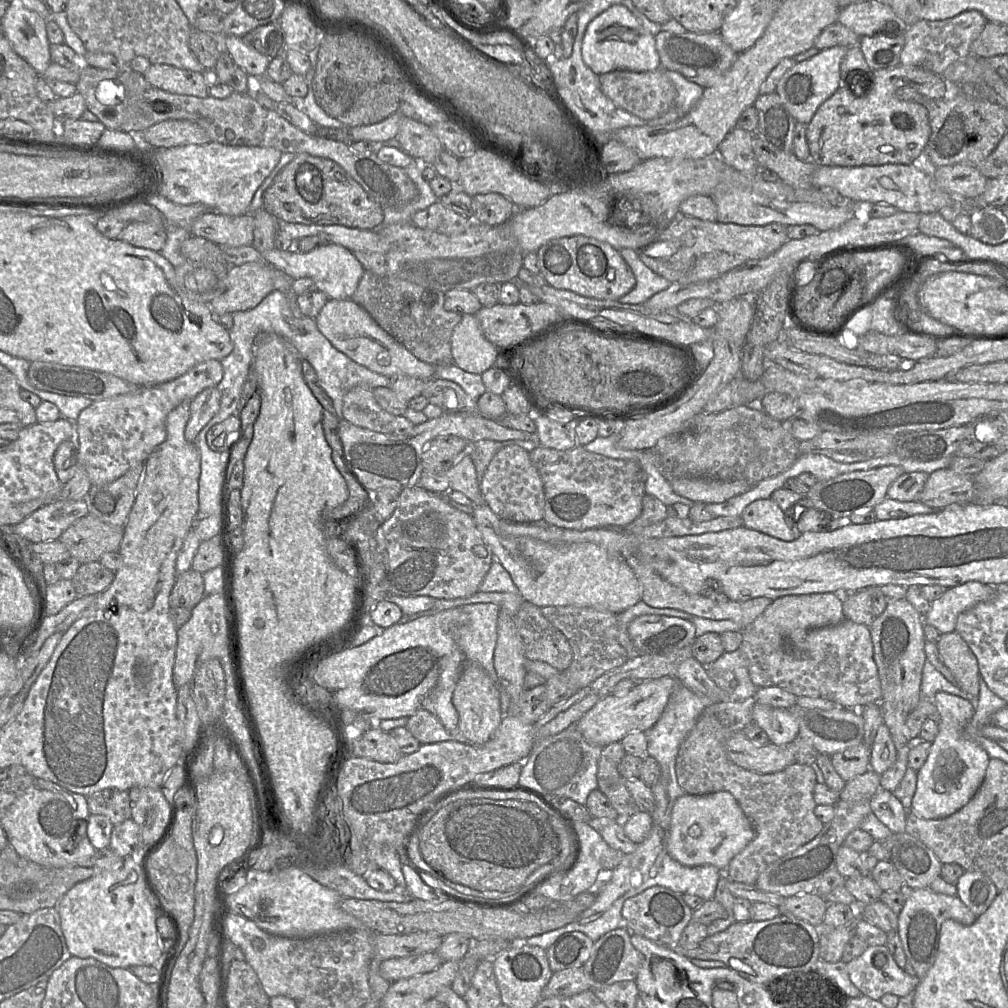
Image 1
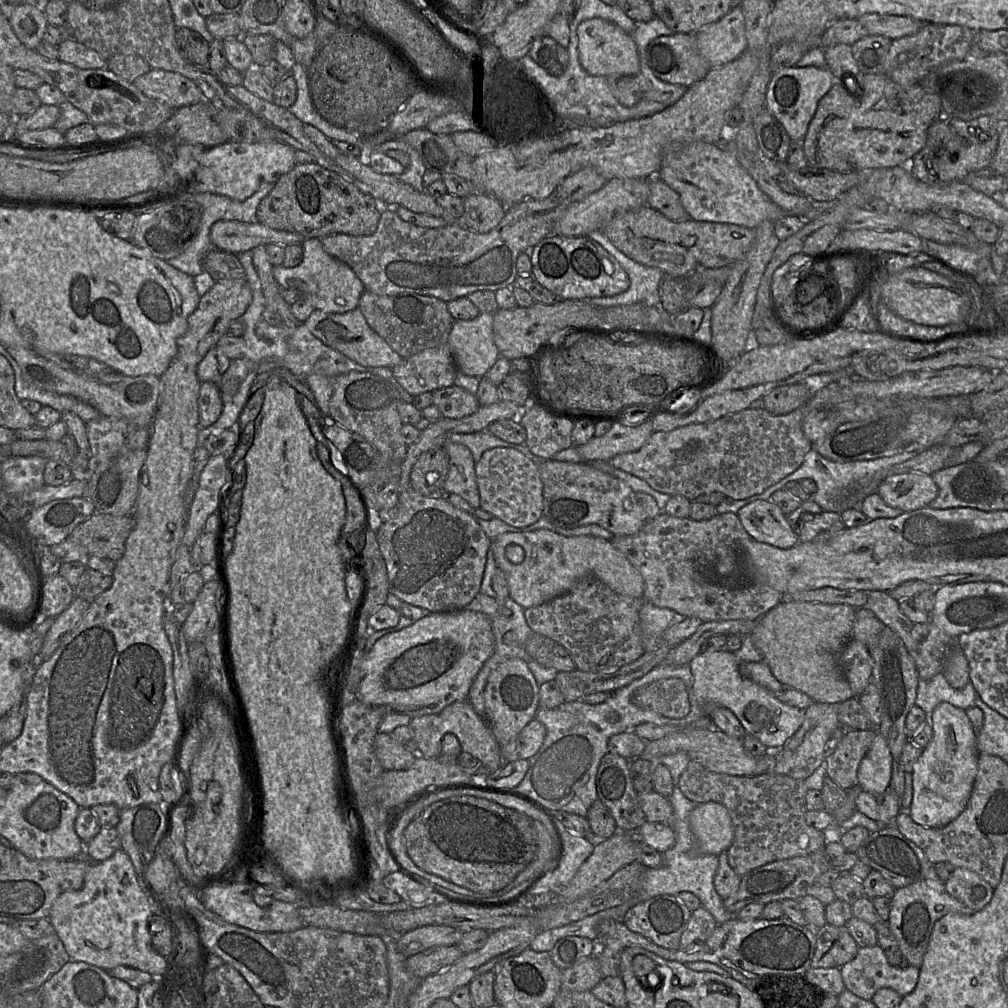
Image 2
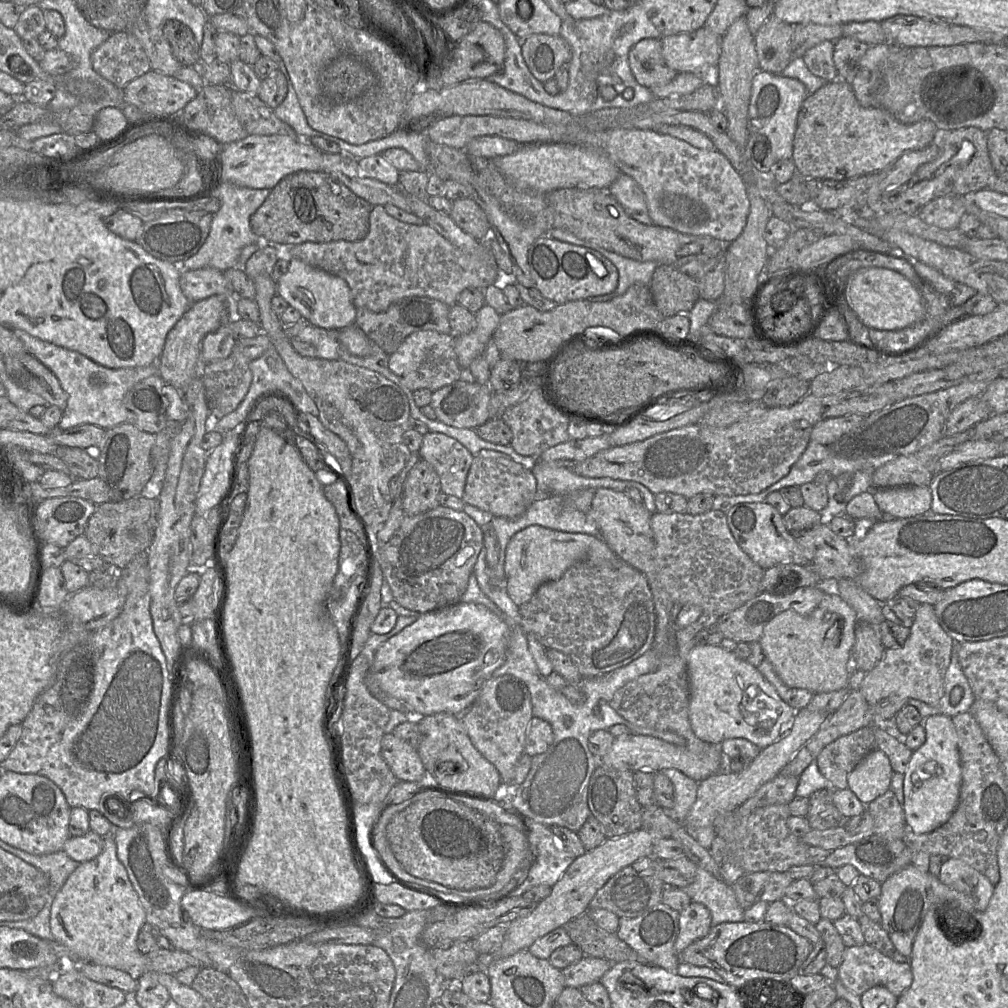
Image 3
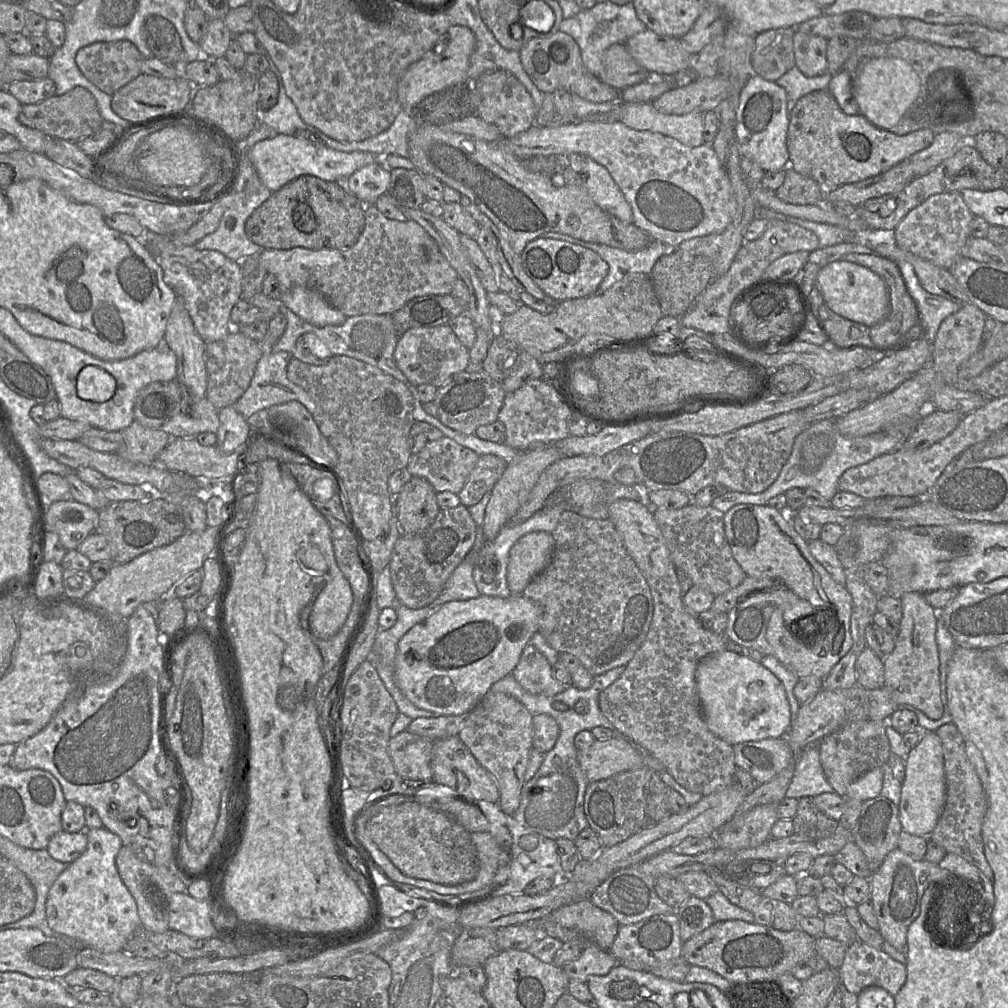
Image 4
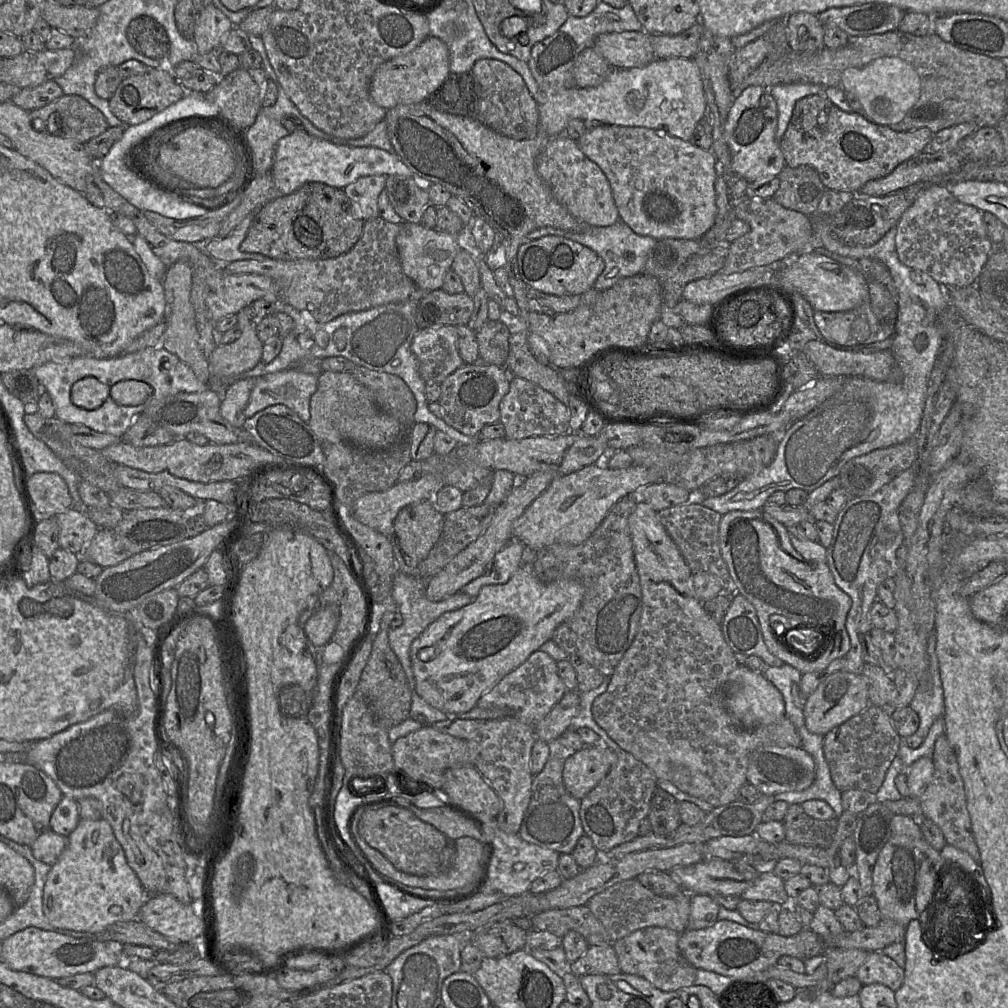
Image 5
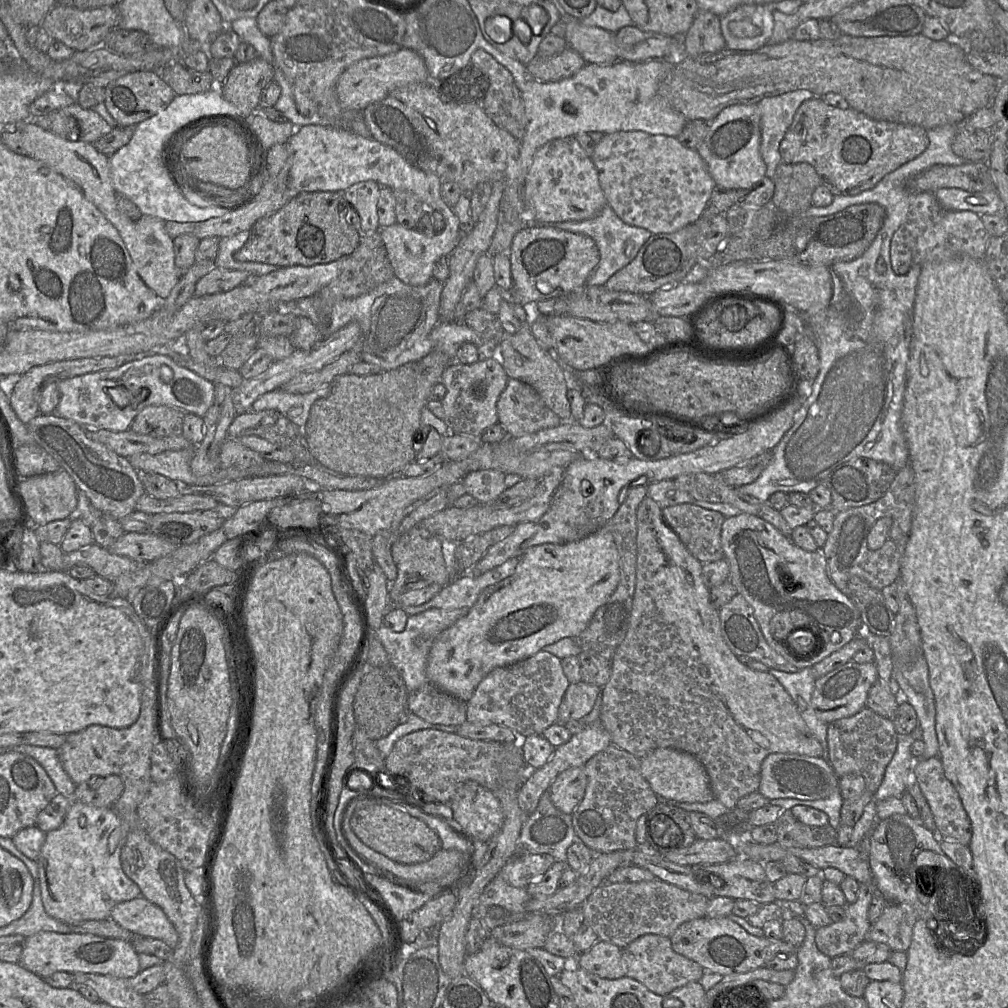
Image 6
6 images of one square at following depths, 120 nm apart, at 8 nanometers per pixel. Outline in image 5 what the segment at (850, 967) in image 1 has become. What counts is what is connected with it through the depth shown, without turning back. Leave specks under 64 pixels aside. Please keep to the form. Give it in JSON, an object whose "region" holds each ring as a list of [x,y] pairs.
{"region":[[[881,951],[869,952],[865,962],[858,968],[855,977],[861,984],[882,984],[894,992],[904,980],[904,969]]]}

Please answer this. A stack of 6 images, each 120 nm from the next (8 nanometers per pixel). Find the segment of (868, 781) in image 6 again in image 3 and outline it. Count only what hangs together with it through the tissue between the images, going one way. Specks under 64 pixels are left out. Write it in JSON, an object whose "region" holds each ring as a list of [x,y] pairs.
{"region":[[[869,727],[861,728],[845,736],[841,736],[823,748],[817,757],[817,764],[820,773],[831,784],[832,791],[848,788],[848,775],[876,748],[875,735]]]}

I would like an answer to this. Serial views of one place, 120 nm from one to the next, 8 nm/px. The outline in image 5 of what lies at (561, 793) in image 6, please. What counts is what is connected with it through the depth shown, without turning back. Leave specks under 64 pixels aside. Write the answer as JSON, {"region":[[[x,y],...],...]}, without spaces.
{"region":[[[601,743],[584,746],[565,761],[563,782],[567,791],[581,800],[608,774],[616,760],[616,754]]]}

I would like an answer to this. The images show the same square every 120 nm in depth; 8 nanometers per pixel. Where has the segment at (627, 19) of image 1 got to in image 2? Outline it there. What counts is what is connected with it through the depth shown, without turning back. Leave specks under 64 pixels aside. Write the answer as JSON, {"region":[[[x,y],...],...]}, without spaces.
{"region":[[[602,18],[581,22],[577,28],[579,60],[593,76],[621,77],[640,73],[640,57],[631,34],[616,24]]]}

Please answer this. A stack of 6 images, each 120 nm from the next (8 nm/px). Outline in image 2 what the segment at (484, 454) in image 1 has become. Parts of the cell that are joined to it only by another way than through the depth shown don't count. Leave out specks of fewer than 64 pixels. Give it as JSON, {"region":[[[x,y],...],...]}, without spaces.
{"region":[[[486,430],[473,433],[452,433],[448,439],[452,442],[460,443],[466,446],[472,453],[474,462],[478,462],[482,454],[495,447],[512,448],[523,453],[527,458],[539,466],[544,461],[543,458],[533,454],[525,443],[515,444],[501,440]]]}

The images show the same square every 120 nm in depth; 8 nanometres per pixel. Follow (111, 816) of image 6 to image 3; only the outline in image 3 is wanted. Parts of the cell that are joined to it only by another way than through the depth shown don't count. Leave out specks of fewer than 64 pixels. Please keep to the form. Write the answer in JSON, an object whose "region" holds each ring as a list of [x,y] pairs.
{"region":[[[113,835],[102,837],[101,853],[90,861],[80,863],[55,895],[50,910],[50,930],[57,942],[74,952],[82,963],[116,968],[138,979],[147,973],[147,956],[137,947],[137,936],[146,923],[146,913],[125,867],[117,857],[117,845]]]}

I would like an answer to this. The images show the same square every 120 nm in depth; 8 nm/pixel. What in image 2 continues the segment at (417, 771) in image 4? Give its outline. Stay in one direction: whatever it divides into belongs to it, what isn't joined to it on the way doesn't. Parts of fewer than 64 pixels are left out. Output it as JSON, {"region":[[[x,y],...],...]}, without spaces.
{"region":[[[378,732],[375,737],[375,753],[384,770],[406,770],[410,768],[417,753],[407,751],[391,734]]]}

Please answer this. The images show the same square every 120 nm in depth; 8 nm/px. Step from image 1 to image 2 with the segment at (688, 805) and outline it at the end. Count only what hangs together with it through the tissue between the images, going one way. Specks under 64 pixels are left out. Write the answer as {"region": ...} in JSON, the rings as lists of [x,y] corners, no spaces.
{"region":[[[716,802],[695,805],[690,814],[690,828],[702,854],[718,856],[727,852],[734,839],[734,829],[725,806]]]}

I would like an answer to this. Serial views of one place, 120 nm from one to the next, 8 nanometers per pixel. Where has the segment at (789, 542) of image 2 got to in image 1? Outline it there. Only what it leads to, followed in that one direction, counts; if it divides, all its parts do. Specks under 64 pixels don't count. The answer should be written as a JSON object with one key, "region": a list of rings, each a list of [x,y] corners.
{"region":[[[770,498],[750,503],[741,515],[743,526],[782,541],[790,542],[800,536],[784,520],[783,510]]]}

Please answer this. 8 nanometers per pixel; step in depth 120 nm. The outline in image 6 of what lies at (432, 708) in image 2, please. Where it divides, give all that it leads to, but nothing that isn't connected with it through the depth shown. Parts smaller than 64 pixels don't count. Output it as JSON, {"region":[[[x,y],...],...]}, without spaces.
{"region":[[[601,527],[596,532],[577,541],[567,543],[545,543],[528,548],[520,557],[515,573],[494,584],[486,587],[479,595],[476,603],[469,608],[468,613],[458,619],[453,625],[441,631],[434,639],[428,654],[426,675],[427,680],[442,691],[455,698],[467,702],[473,695],[478,684],[495,668],[512,665],[525,660],[545,646],[553,644],[563,638],[576,638],[590,623],[596,610],[603,605],[615,591],[620,580],[619,553],[613,535],[606,527]]]}

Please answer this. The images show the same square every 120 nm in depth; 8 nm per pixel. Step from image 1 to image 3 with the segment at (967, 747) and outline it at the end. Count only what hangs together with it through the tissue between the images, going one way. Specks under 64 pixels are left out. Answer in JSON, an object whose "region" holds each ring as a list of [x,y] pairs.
{"region":[[[934,714],[924,720],[926,740],[913,752],[904,773],[903,811],[906,826],[915,834],[925,834],[944,825],[953,815],[959,802],[962,767],[958,735],[953,718]]]}

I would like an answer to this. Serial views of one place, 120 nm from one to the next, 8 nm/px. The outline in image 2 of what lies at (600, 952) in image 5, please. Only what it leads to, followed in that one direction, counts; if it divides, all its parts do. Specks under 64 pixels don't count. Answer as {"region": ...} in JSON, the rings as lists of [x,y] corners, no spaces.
{"region":[[[592,955],[561,971],[561,989],[591,991],[602,979],[599,962]]]}

